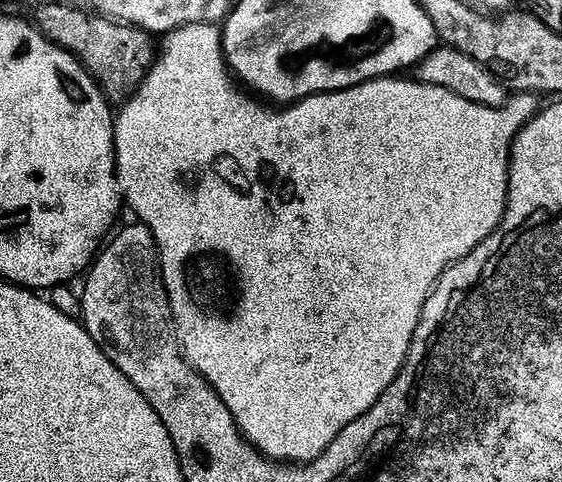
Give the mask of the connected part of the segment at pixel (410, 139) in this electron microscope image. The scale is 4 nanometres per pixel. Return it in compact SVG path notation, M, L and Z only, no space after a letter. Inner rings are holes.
M210 22L186 24L176 30L168 31L167 34L163 35L162 42L164 42L164 47L161 50L159 47L152 67L148 70L148 75L140 81L140 85L132 91L127 101L121 105L125 106L118 110L115 115L112 131L114 132L114 144L116 145L117 175L140 174L140 182L132 182L129 186L126 186L126 202L127 205L129 202L130 205L136 206L137 212L140 213L139 221L148 227L156 241L158 265L164 281L164 290L168 294L168 306L172 310L172 329L176 335L176 343L180 345L180 353L183 354L189 366L194 370L199 370L200 375L212 385L214 392L222 400L222 404L226 404L236 429L264 457L283 460L288 464L315 463L324 453L326 447L334 440L334 436L338 436L338 432L342 432L342 428L346 428L346 424L350 424L350 420L362 416L362 412L369 410L374 404L374 400L378 400L378 396L382 396L384 389L394 380L394 376L399 372L406 352L410 348L410 340L414 336L414 328L420 319L424 302L428 299L428 293L439 280L442 271L447 266L453 266L455 262L465 258L484 238L493 237L494 231L500 225L501 218L504 217L504 207L508 204L508 162L511 156L512 142L517 131L540 109L539 97L533 91L519 91L513 93L501 107L492 108L466 100L466 98L462 98L462 96L458 96L458 94L442 86L422 83L413 80L411 77L409 79L404 78L408 76L385 76L372 78L369 82L352 86L349 90L331 90L329 94L311 94L305 98L298 98L295 102L285 105L283 108L277 108L275 105L265 104L260 100L252 101L253 95L248 92L245 93L234 81L234 75L229 70L228 63L224 61L224 44L219 25ZM356 106L365 106L365 110L356 111Z

